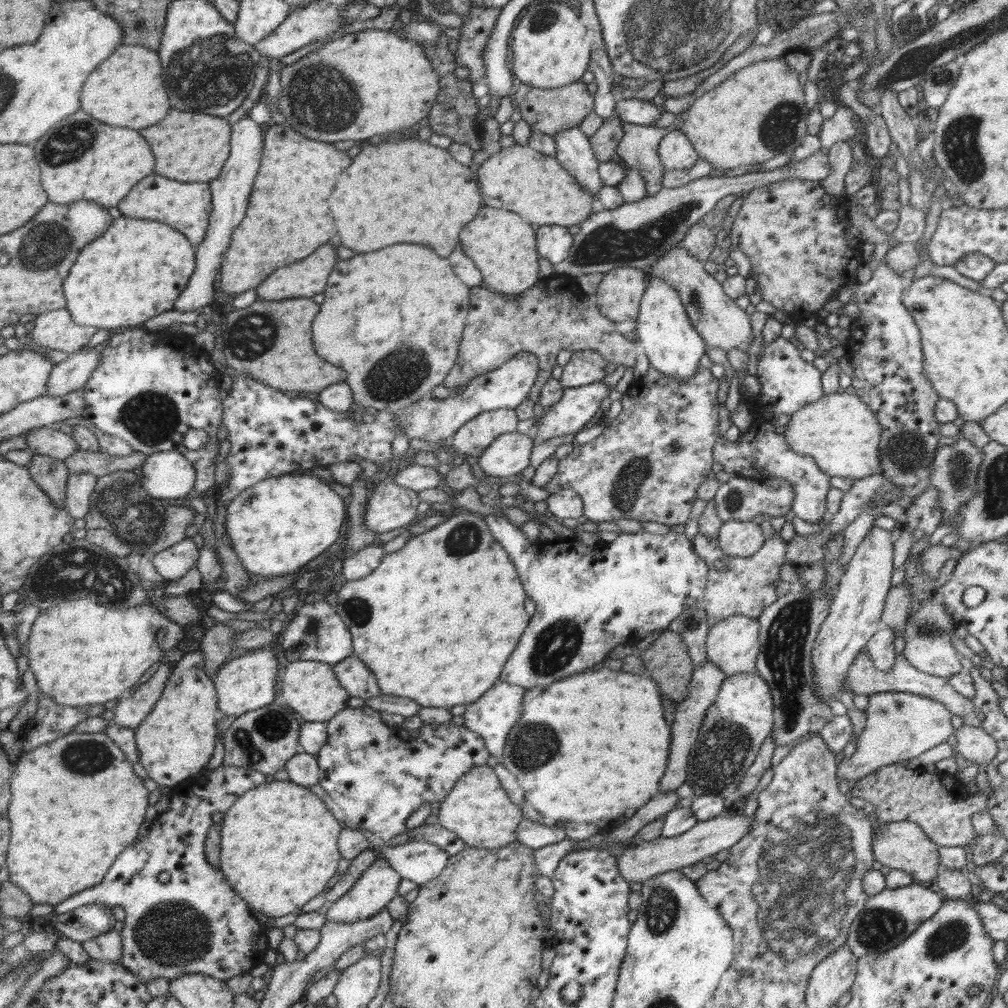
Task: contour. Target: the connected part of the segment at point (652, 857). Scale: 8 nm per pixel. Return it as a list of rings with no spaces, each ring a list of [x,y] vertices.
[[[726,812],[710,820],[698,821],[696,826],[690,828],[688,832],[671,837],[658,837],[648,842],[631,844],[620,854],[618,859],[618,869],[620,875],[628,883],[644,883],[646,879],[675,871],[682,867],[696,864],[704,858],[714,856],[726,848],[732,848],[734,844],[740,842],[750,830],[752,830],[752,820],[755,816],[745,816],[739,813]]]

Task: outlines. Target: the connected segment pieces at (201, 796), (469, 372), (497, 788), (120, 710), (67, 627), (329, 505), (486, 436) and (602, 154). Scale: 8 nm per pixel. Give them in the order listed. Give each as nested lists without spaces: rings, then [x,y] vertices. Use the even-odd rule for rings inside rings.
[[[224,764],[214,770],[205,768],[192,776],[189,782],[180,782],[170,790],[169,809],[158,813],[151,821],[147,836],[136,838],[130,846],[124,848],[122,854],[118,854],[102,883],[63,899],[55,905],[54,911],[64,914],[96,903],[123,908],[126,916],[123,921],[125,925],[120,931],[123,952],[119,962],[145,983],[158,977],[172,981],[184,974],[198,972],[223,981],[250,973],[255,966],[264,964],[272,956],[266,939],[267,929],[258,923],[249,904],[229,886],[221,867],[208,863],[204,842],[213,823],[212,813],[226,812],[238,797],[264,782],[266,775],[260,771]],[[164,871],[170,874],[170,881],[166,884],[158,880],[158,875]]]
[[[567,275],[539,278],[534,286],[514,300],[476,286],[472,288],[470,312],[466,316],[458,358],[443,385],[448,390],[465,388],[472,378],[498,368],[518,352],[528,351],[536,355],[538,360],[538,376],[528,400],[535,402],[538,407],[541,389],[557,365],[556,356],[560,350],[598,351],[607,362],[626,367],[634,366],[640,351],[636,341],[618,332],[615,323],[600,314],[594,298],[579,288],[576,279]]]
[[[489,765],[472,767],[454,784],[448,796],[441,802],[439,822],[463,840],[467,846],[474,848],[502,848],[516,841],[516,828],[524,818],[522,810],[514,804],[502,788],[495,770]]]
[[[162,664],[148,682],[134,688],[136,692],[132,696],[120,701],[114,710],[114,723],[129,729],[138,728],[147,714],[152,712],[173,668],[170,664]]]
[[[67,600],[60,602],[58,606],[52,606],[50,610],[42,612],[34,622],[30,637],[28,638],[28,650],[26,655],[28,656],[28,663],[30,664],[30,670],[34,673],[36,681],[38,681],[38,689],[42,690],[44,694],[52,697],[58,704],[63,704],[65,707],[79,707],[84,705],[93,704],[105,704],[108,700],[114,700],[118,698],[124,690],[128,690],[130,686],[134,686],[143,674],[154,664],[154,662],[160,662],[162,656],[166,651],[175,650],[178,644],[183,640],[184,627],[172,622],[169,618],[165,617],[158,608],[154,608],[151,604],[142,604],[135,608],[126,608],[112,610],[112,608],[106,608],[98,602],[88,600]]]
[[[276,475],[243,490],[226,506],[223,524],[244,568],[263,579],[292,574],[332,546],[342,532],[347,505],[320,477]]]
[[[500,408],[480,413],[464,423],[449,439],[458,458],[480,456],[497,436],[516,432],[522,413],[512,408]]]
[[[618,118],[604,119],[602,127],[589,138],[589,142],[599,163],[611,161],[612,156],[617,154],[618,144],[623,138],[623,127]]]

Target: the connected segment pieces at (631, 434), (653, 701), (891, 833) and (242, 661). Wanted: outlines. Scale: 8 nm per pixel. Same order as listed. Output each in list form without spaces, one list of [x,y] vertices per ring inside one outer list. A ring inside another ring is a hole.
[[[698,366],[696,374],[686,380],[686,382],[678,382],[674,378],[668,378],[664,374],[660,374],[656,368],[648,368],[647,374],[635,379],[634,382],[627,388],[627,391],[622,394],[622,412],[615,420],[604,428],[602,434],[597,436],[592,442],[588,444],[575,444],[572,452],[568,454],[562,460],[558,462],[558,470],[554,474],[554,478],[544,485],[549,494],[558,492],[560,489],[574,489],[578,496],[582,499],[584,516],[592,522],[616,522],[620,518],[630,518],[637,520],[638,522],[656,521],[668,526],[674,526],[674,524],[685,524],[686,520],[690,518],[690,511],[692,510],[692,504],[697,499],[696,490],[700,483],[706,480],[708,472],[712,468],[715,460],[713,459],[713,448],[716,444],[720,430],[718,429],[719,409],[720,402],[718,401],[718,386],[720,380],[712,376],[710,369],[704,366]]]
[[[603,667],[598,672],[588,672],[588,674],[578,674],[570,676],[566,680],[554,682],[546,692],[536,696],[528,706],[525,706],[524,714],[520,720],[514,724],[514,728],[508,732],[508,743],[504,748],[504,754],[500,757],[500,763],[506,765],[508,770],[518,779],[520,788],[524,790],[524,798],[538,813],[547,820],[555,820],[560,824],[570,822],[585,822],[596,825],[600,832],[604,834],[612,832],[614,828],[622,826],[641,806],[644,806],[660,788],[660,780],[666,772],[668,764],[668,754],[670,754],[670,726],[664,720],[664,708],[662,708],[662,694],[658,690],[658,684],[652,678],[644,678],[638,674],[628,674],[620,670],[608,670]]]
[[[912,821],[874,823],[872,848],[875,860],[891,869],[907,872],[913,880],[933,881],[942,868],[938,856],[939,846]]]
[[[271,646],[264,649],[257,649],[245,656],[232,657],[216,675],[210,675],[218,697],[218,709],[224,715],[240,716],[248,711],[258,710],[268,704],[272,704],[276,698],[276,686],[280,680],[280,661],[277,658],[277,647]]]

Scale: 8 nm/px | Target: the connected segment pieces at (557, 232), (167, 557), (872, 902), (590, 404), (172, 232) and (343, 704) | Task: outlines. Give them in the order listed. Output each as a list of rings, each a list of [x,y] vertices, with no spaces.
[[[544,225],[538,228],[536,242],[538,254],[554,265],[567,258],[572,246],[573,235],[567,227]]]
[[[184,538],[180,542],[165,548],[162,552],[154,554],[152,563],[156,571],[166,581],[182,578],[199,558],[199,548],[192,538]]]
[[[913,883],[903,888],[886,888],[868,897],[864,908],[850,925],[845,944],[858,958],[868,953],[886,952],[904,942],[920,924],[932,918],[942,906],[943,900],[944,896],[934,887],[929,889]]]
[[[602,380],[565,388],[559,402],[536,420],[538,429],[533,440],[540,442],[586,428],[599,416],[602,400],[609,396],[612,388]]]
[[[122,215],[113,222],[104,236],[84,246],[76,264],[64,280],[62,290],[66,297],[65,307],[76,324],[119,331],[144,326],[150,318],[174,309],[174,302],[196,271],[196,248],[190,244],[184,233],[160,221]]]
[[[312,660],[290,662],[282,674],[282,695],[292,710],[301,713],[308,722],[328,722],[336,712],[348,707],[351,697],[339,684],[333,666]]]

